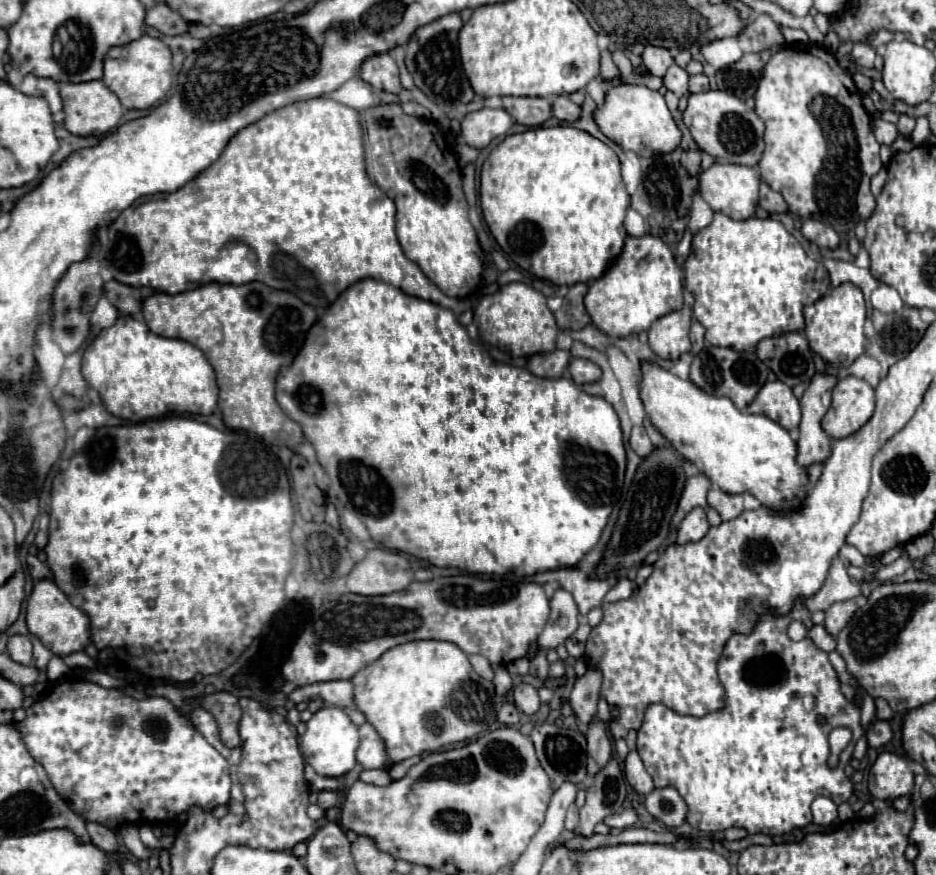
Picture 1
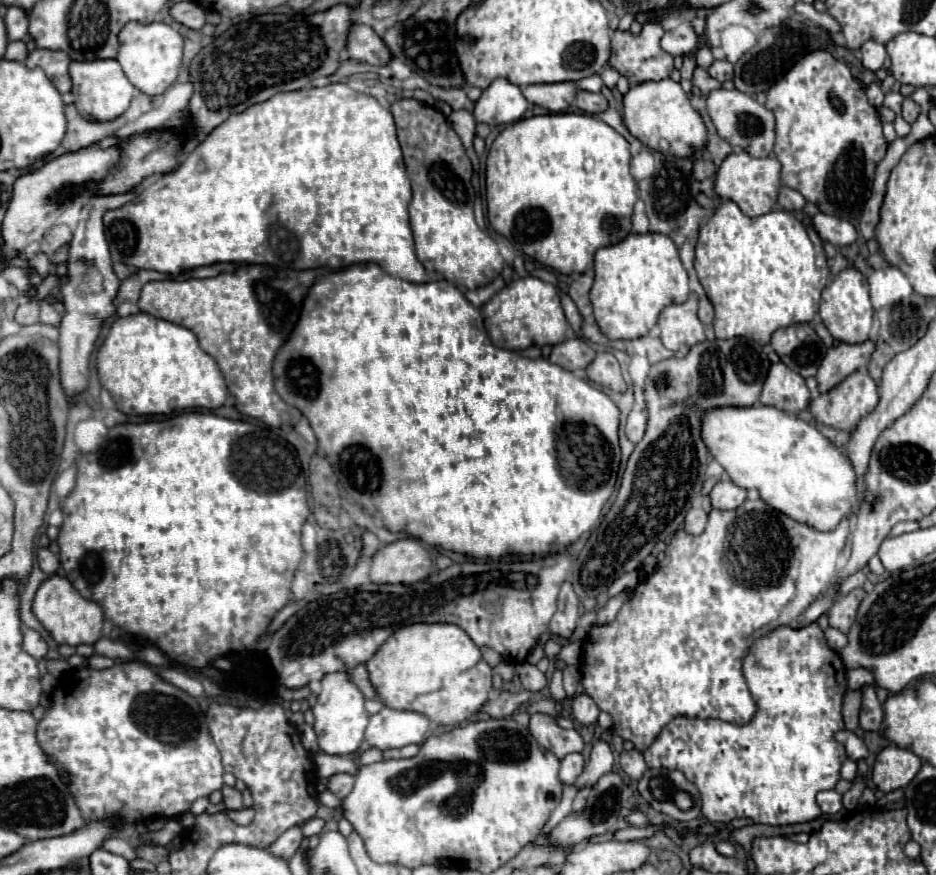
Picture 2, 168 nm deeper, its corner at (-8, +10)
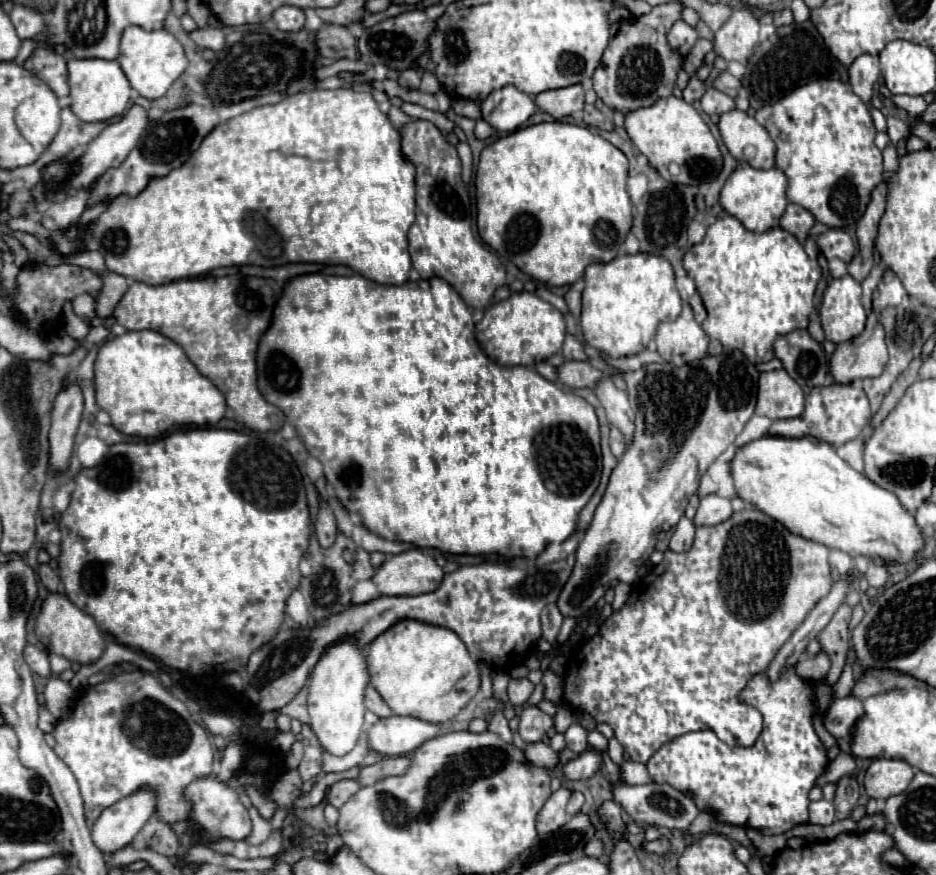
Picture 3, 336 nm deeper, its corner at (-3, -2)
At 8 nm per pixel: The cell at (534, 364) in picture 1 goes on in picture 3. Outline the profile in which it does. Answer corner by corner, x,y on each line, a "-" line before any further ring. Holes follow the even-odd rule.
564,362
558,366
558,382
568,388
592,388
602,378
602,372
588,362

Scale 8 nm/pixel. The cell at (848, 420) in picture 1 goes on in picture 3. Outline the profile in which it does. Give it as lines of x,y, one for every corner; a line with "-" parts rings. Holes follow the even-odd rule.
830,384
822,388
814,388
806,396
806,408
802,416
794,420
776,420
770,428
770,434
780,434
780,436
814,436
822,442
828,442
832,446
842,446
862,434
862,430
868,426
870,420
870,404
868,396
862,388
854,386
840,386
840,384

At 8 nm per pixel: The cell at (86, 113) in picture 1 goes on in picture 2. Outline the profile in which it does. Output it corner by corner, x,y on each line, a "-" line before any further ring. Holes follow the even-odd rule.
91,60
91,62
71,62
69,74
73,80
73,96
75,96
75,108
77,112
87,120
115,120
119,118
127,108
131,98
135,96
137,88
127,80
127,76
121,70
121,64
117,60

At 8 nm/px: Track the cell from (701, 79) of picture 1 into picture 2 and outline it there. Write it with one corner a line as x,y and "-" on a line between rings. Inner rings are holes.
715,60
709,68
709,74
713,78
717,78
719,82
725,82
725,80
731,80
733,76
733,64
729,64
727,60

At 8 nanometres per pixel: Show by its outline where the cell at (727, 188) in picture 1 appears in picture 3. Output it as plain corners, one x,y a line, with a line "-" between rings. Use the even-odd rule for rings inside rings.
738,164
738,168
728,176
722,192
720,192
720,206
738,218
748,230
752,232
764,232
768,228
778,226
778,220
788,204
786,200
786,176
778,168
770,170
758,170
750,164

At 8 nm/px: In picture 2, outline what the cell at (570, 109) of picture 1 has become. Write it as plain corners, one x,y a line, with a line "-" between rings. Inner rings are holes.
579,90
577,92
577,106
587,114
597,114
597,112
605,112
609,108
609,102
605,100
603,94
593,94
593,92

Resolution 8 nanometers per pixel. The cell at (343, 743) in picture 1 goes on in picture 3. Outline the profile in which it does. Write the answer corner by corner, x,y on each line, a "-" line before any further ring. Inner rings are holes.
336,644
322,656
312,672
312,680
308,686
308,712
310,726
316,734
320,746
334,754
348,754
364,732
364,690
368,684
368,670
364,662
364,652
354,648
354,644

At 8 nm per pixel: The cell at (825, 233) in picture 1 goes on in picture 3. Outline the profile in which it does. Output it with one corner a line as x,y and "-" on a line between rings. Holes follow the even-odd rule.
832,228
832,230
824,232
824,234
820,234
818,240
816,240
816,244
818,244
820,252
822,252
828,260
840,258
840,260
844,260
846,264
852,260
854,252
856,252
854,240
852,240
850,234
846,234
844,230
834,230
834,228

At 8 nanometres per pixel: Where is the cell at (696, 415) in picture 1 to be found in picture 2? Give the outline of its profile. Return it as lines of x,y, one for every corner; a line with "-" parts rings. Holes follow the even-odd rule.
751,406
751,408
715,408
705,412
701,436
713,454
713,458
725,468
729,478
741,488
755,488
759,496
775,510
787,514
789,518
803,522
815,530
829,532
835,530
843,518
857,512
859,484
847,454
825,438
815,426
795,418
793,414
781,412
771,406

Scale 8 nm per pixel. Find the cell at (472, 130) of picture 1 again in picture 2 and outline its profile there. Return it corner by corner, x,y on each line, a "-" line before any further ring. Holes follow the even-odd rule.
493,80
481,94
481,98
475,102
473,116
477,122
487,124
511,124
521,120
523,112
531,104
523,96
521,88
517,84
511,84
509,80

